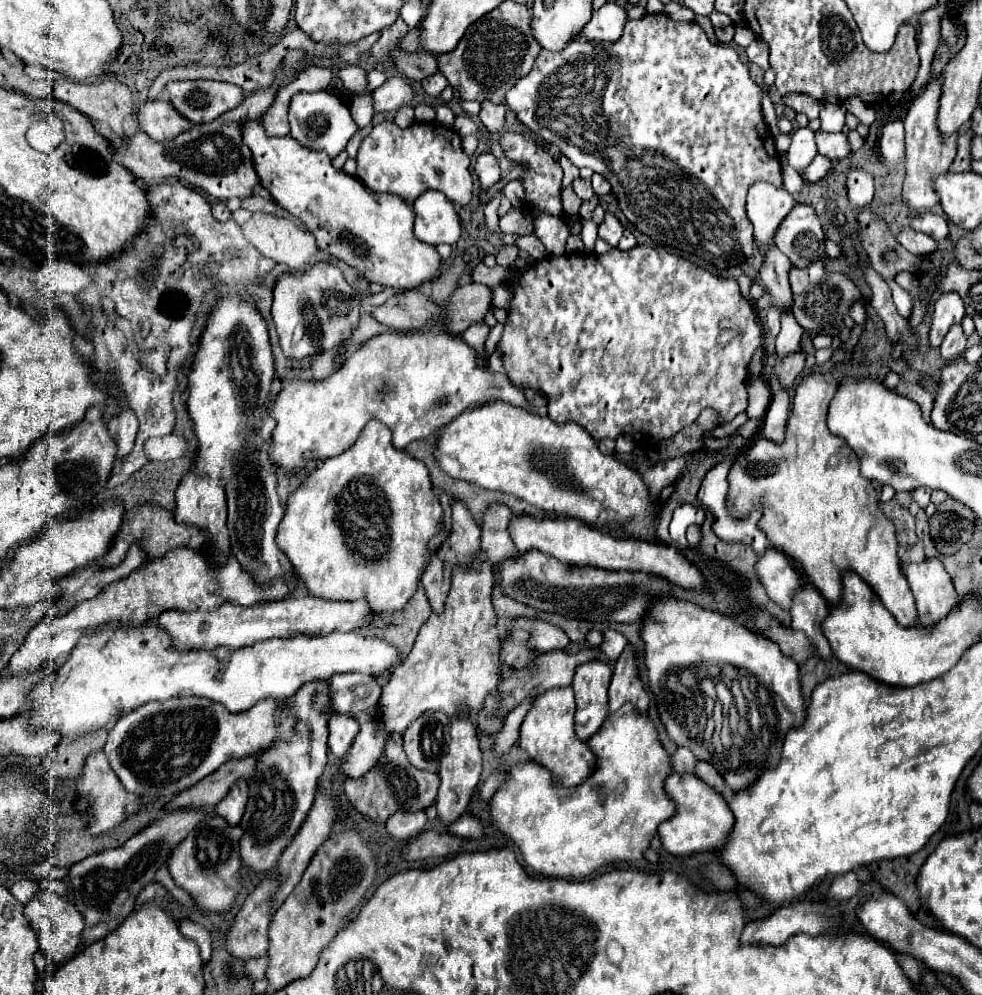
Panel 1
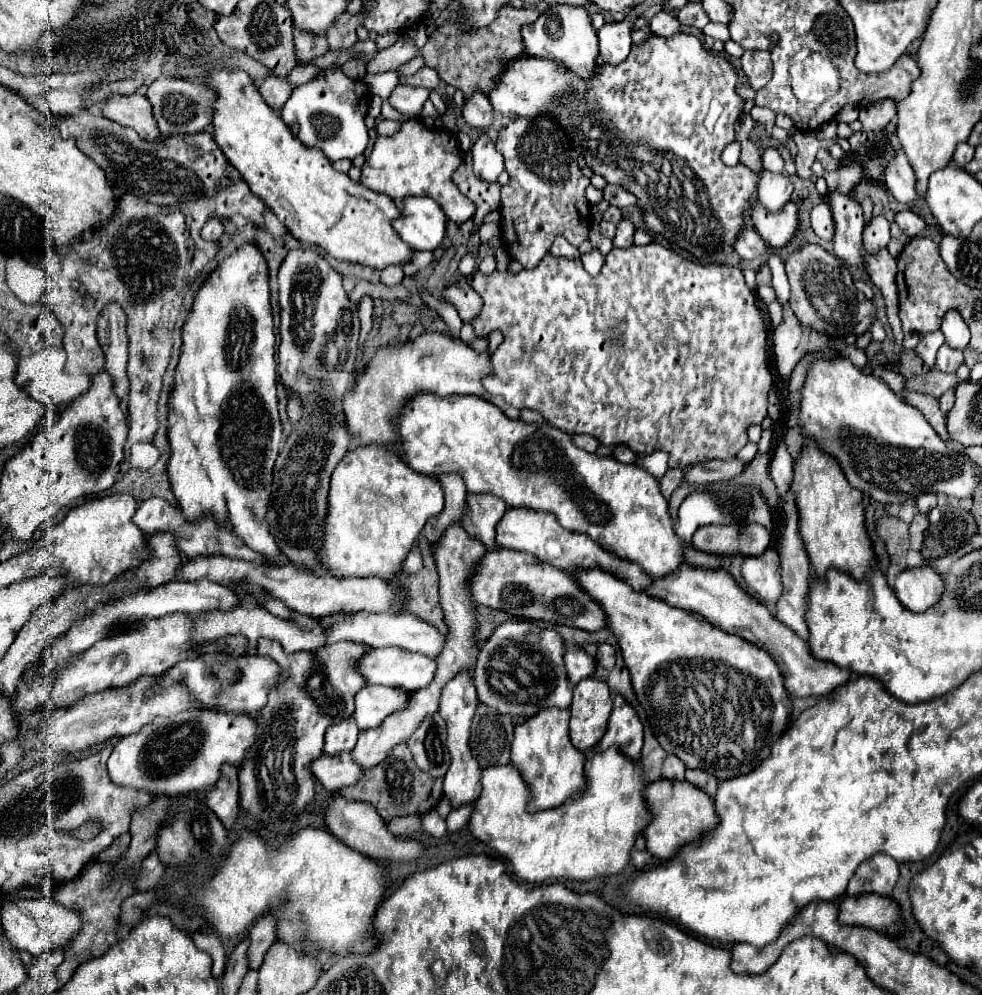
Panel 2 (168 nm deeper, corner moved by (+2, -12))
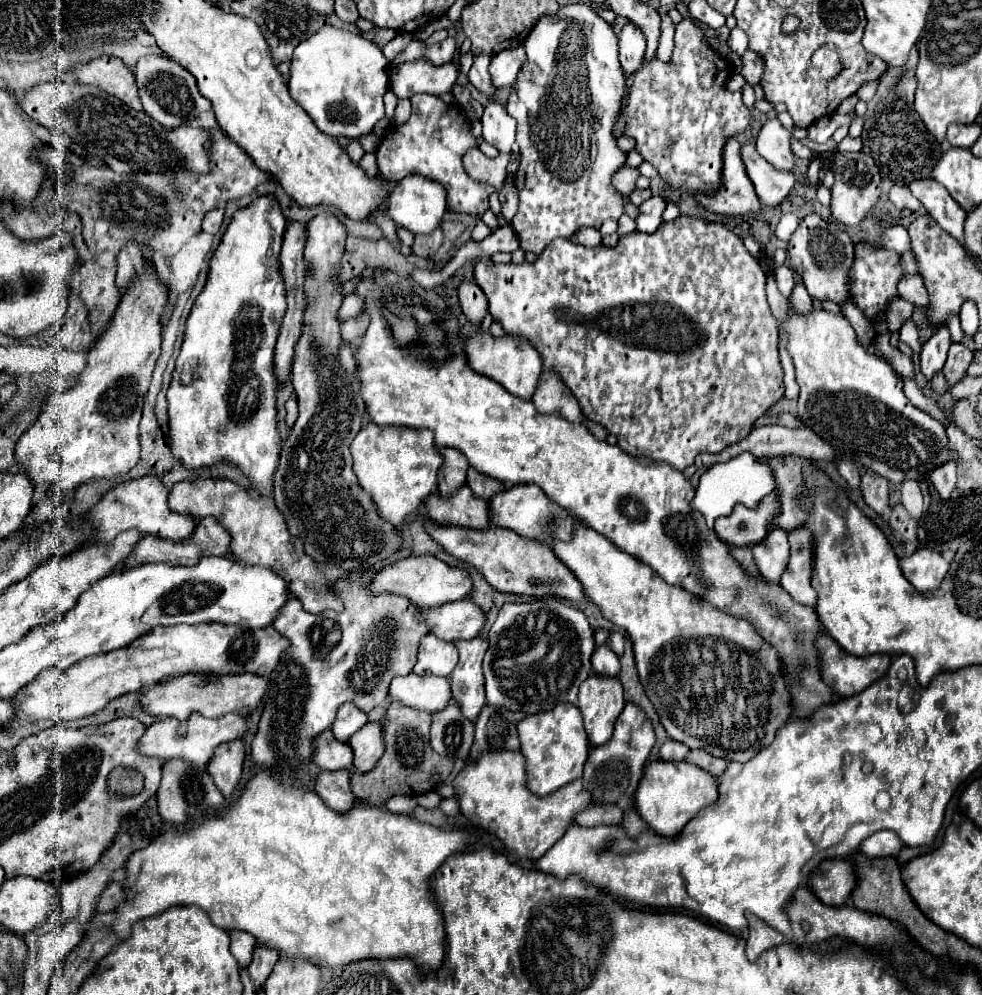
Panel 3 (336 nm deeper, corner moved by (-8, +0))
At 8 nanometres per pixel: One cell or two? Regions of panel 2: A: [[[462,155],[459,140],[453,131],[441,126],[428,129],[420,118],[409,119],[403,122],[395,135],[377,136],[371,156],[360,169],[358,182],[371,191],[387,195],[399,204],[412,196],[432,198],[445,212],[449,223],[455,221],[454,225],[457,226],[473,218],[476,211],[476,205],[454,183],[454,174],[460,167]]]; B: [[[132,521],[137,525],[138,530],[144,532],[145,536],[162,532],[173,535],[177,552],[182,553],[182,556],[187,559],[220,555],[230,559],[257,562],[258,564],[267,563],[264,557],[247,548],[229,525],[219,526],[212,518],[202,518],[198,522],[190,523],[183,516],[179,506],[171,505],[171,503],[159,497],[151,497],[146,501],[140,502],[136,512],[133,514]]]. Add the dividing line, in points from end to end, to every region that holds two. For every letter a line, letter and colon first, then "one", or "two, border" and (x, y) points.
A: one
B: one

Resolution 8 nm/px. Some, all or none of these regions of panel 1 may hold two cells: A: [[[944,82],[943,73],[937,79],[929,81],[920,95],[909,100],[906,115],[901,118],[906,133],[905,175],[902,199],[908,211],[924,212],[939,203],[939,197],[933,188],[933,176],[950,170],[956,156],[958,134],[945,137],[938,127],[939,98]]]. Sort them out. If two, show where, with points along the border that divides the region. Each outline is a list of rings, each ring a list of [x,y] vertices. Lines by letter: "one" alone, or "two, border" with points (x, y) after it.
A: one

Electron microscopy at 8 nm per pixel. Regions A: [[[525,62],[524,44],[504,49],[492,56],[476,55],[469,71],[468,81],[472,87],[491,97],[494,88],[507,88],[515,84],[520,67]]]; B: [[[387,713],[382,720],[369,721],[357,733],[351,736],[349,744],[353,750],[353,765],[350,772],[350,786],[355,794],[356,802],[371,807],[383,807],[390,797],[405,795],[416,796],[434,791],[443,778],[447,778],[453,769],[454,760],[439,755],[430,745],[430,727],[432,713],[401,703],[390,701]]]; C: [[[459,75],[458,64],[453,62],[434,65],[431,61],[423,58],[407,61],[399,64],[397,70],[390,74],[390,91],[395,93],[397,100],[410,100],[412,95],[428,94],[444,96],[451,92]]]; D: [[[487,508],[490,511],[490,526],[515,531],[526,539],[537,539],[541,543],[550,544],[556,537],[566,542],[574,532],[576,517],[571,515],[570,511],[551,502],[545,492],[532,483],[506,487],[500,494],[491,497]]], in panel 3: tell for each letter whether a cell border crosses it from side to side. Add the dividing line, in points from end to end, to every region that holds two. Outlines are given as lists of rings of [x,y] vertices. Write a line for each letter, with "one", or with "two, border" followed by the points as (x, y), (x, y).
A: two, border (492, 56), (488, 64), (488, 72), (494, 87)
B: two, border (381, 721), (384, 744), (381, 756), (370, 770), (352, 771)
C: one
D: one

